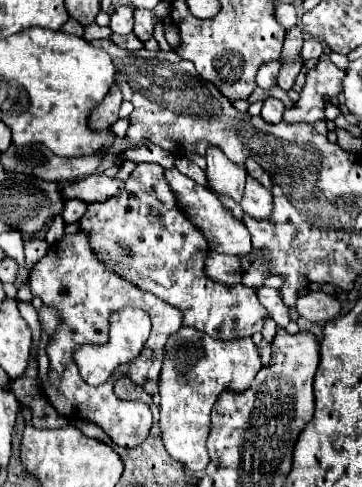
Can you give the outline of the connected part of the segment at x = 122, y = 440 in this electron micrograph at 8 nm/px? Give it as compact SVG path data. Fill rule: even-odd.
M86 232L64 234L62 240L52 244L48 254L34 266L30 274L30 288L32 288L32 294L40 296L44 304L54 304L54 308L58 308L62 316L66 316L66 324L62 324L62 332L58 332L58 336L54 336L54 340L50 340L46 348L46 354L50 358L50 372L48 372L48 380L44 382L44 394L48 402L68 420L82 418L82 420L90 420L98 424L114 440L114 444L122 448L136 448L138 444L142 444L152 428L152 412L148 404L134 402L134 400L126 402L126 400L116 398L114 394L116 380L112 376L100 388L86 384L72 360L72 352L84 342L106 342L108 316L112 310L122 308L122 306L144 308L152 318L150 338L146 340L140 356L136 356L130 364L118 368L118 376L128 374L148 394L156 394L158 392L156 382L158 382L160 368L162 368L164 344L168 336L174 334L174 330L182 326L180 310L166 304L154 294L140 290L130 280L110 270L94 254Z

